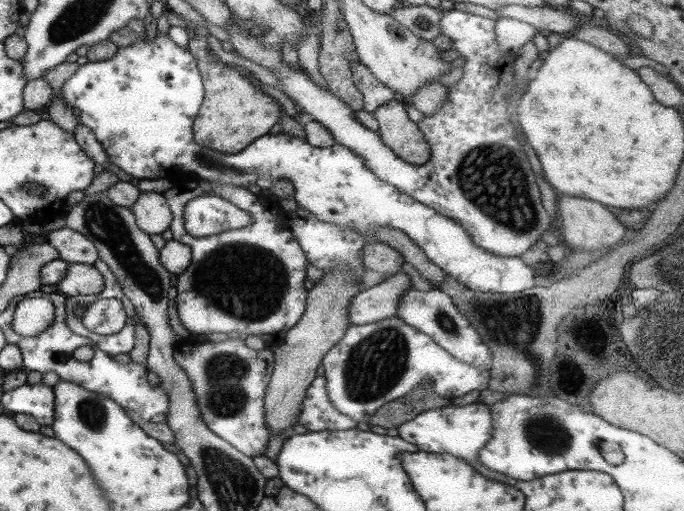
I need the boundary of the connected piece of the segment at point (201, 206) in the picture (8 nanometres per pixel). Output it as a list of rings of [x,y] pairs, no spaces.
[[[203,194],[183,210],[183,227],[189,236],[202,237],[251,225],[247,212],[215,194]]]

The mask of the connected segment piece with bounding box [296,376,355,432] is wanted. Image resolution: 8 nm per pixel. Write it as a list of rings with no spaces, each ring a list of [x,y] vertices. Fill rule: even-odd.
[[[315,377],[305,389],[301,402],[301,412],[297,413],[296,424],[309,432],[322,430],[351,430],[355,422],[339,411],[332,410],[326,395],[325,379]]]

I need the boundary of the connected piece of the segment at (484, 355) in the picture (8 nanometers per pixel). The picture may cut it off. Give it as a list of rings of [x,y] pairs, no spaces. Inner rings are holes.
[[[413,287],[408,288],[396,305],[395,316],[407,326],[423,332],[438,344],[449,356],[460,360],[475,368],[484,368],[490,372],[492,354],[484,345],[482,338],[475,334],[474,328],[465,320],[457,310],[452,298],[439,288],[433,287],[430,291],[418,291]]]

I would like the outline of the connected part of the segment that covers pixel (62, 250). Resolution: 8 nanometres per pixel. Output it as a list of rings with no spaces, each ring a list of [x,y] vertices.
[[[64,227],[49,231],[46,234],[46,244],[53,247],[58,258],[66,263],[85,263],[92,265],[97,259],[95,246],[82,234]]]

